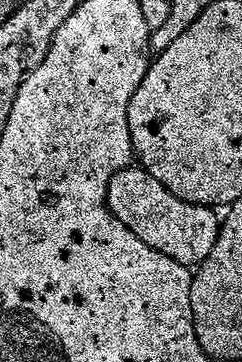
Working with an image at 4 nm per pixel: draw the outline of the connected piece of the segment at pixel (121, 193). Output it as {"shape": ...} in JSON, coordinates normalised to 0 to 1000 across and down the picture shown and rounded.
{"shape":[[[545,453],[483,472],[442,508],[442,572],[566,652],[566,663],[599,663],[616,685],[698,707],[698,718],[731,718],[731,729],[777,740],[818,740],[880,696],[897,674],[897,652],[913,602],[876,572],[818,569],[793,558],[748,552],[682,519],[616,472]]]}

